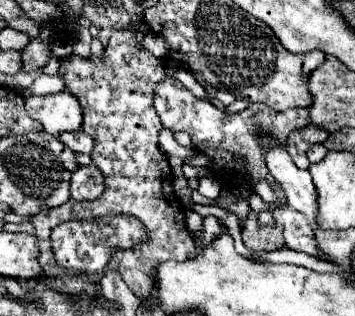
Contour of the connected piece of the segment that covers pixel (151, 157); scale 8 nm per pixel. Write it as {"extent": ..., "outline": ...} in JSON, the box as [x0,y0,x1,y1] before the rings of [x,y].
{"extent":[32,27,196,299],"outline":[[[124,27],[112,33],[102,59],[84,59],[78,55],[70,55],[62,59],[60,75],[66,83],[66,89],[82,105],[82,131],[94,139],[92,161],[104,173],[106,189],[96,201],[78,203],[78,209],[76,201],[68,199],[60,207],[38,213],[36,217],[32,217],[36,235],[40,235],[40,223],[42,231],[50,233],[60,221],[70,219],[104,217],[112,213],[136,217],[144,223],[148,241],[134,245],[132,249],[114,253],[105,271],[116,269],[134,291],[134,295],[138,295],[140,299],[148,297],[154,289],[156,267],[160,263],[170,259],[186,261],[196,257],[196,245],[186,229],[184,209],[180,209],[180,203],[174,195],[172,169],[158,145],[158,135],[164,127],[154,109],[154,87],[166,77],[164,65],[160,59],[138,45],[132,27]]]}

